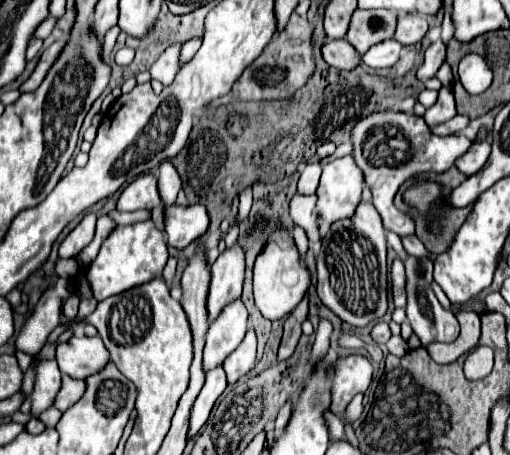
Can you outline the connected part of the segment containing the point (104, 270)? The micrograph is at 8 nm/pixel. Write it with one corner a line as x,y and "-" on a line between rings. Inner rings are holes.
153,220
135,222
129,226
117,226
111,232
111,236
103,242
99,256
87,268
87,278
89,278
95,300
101,302
109,296
121,294
133,286
139,286
143,282
149,282
153,278
161,276
167,258
169,258
169,254
167,254
165,238
163,238
161,230
155,228

